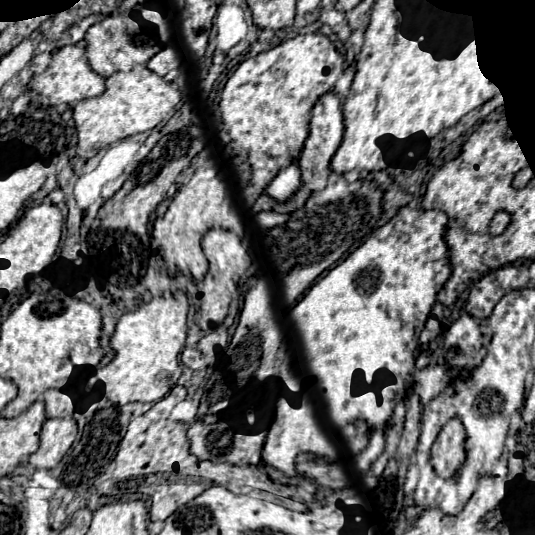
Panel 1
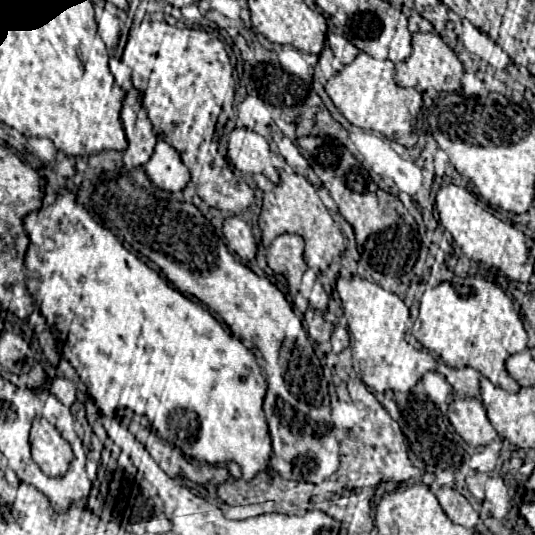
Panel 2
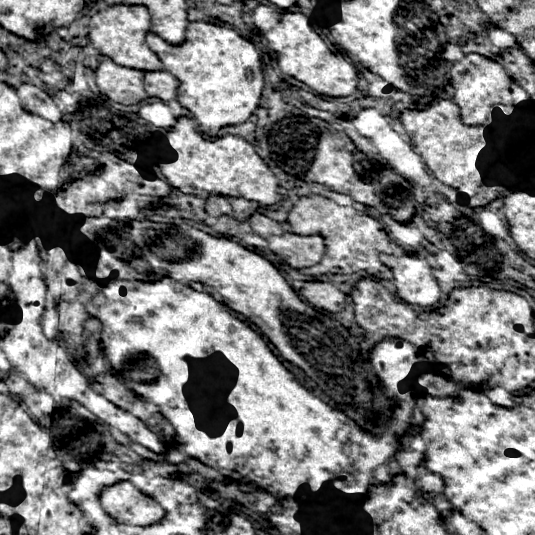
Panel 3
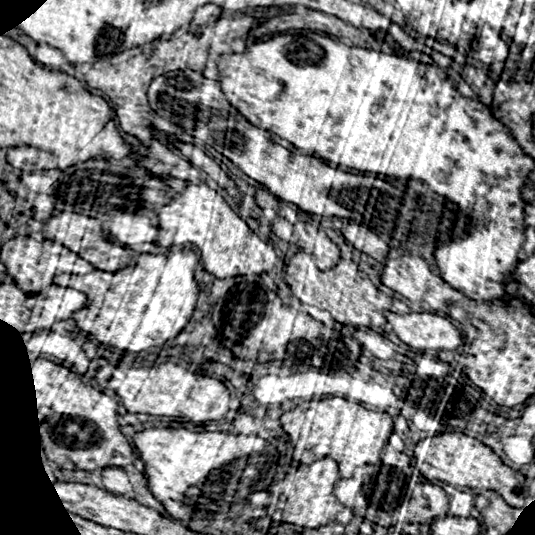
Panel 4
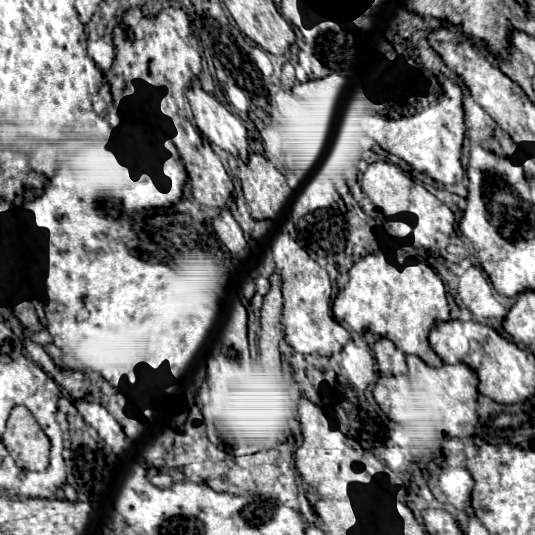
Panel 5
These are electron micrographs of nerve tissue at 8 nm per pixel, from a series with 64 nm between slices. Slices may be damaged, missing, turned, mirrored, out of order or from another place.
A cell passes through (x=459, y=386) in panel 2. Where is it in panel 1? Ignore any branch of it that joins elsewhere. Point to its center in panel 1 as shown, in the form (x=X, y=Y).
(x=60, y=402)

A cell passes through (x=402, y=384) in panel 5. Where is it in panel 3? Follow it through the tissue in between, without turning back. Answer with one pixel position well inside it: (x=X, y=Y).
(x=125, y=86)

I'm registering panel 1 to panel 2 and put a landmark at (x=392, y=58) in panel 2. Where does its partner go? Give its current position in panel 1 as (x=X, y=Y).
(x=110, y=70)

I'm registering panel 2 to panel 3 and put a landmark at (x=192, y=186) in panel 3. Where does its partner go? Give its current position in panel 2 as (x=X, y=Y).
(x=359, y=360)

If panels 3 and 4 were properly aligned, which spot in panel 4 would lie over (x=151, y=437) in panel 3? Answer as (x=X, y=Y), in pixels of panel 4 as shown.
(x=370, y=26)

